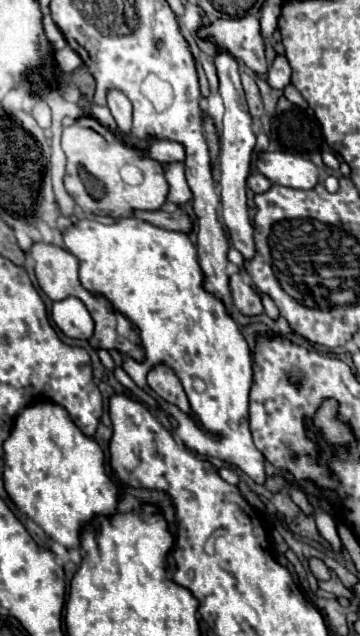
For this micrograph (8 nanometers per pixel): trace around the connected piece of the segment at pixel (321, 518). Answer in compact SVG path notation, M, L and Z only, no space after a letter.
M316 508L316 514L314 514L314 520L316 520L316 526L318 526L318 532L320 536L332 546L334 552L342 552L342 542L340 542L340 536L338 536L338 528L336 528L336 522L330 514L326 514L324 510Z

